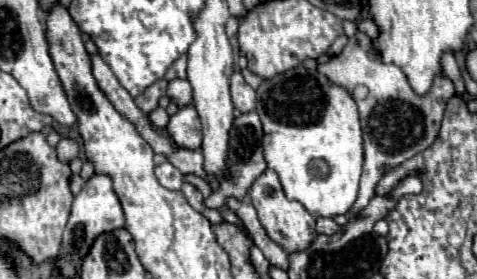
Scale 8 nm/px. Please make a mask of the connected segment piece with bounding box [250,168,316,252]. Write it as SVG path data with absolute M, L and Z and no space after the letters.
M266 170L250 188L250 200L254 204L254 208L258 210L260 222L266 228L268 236L272 240L276 240L276 244L280 244L286 252L294 252L300 248L308 248L308 244L312 244L312 236L316 236L316 232L312 232L312 224L314 218L306 212L306 208L300 202L288 200L282 192L280 180L276 176L274 170Z

